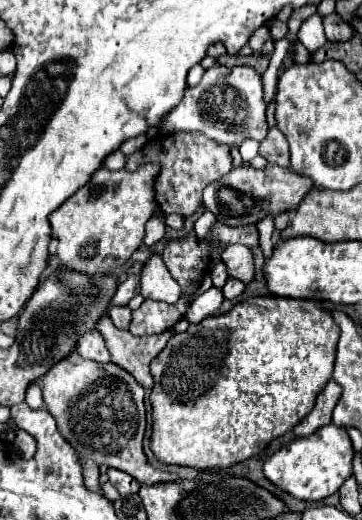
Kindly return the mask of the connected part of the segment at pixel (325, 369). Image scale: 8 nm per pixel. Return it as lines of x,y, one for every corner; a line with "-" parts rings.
250,297
242,303
234,305
228,313
206,317
204,321
190,325
184,333
176,333
170,337
168,345
152,359
150,373
154,379
154,387
150,393
152,403
152,437
150,437
150,449
156,455
158,461
168,465
186,465
194,469
214,469
214,467
230,467
240,461
246,461
260,453
272,439
284,435
290,431
296,423
300,423
314,407
314,401
318,393
324,389
324,385
332,379
334,369
334,355
336,345
340,339
340,329
332,319
332,313
326,311
320,301
314,299
290,299
290,297

